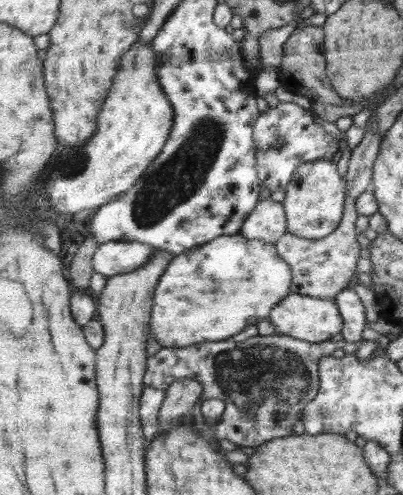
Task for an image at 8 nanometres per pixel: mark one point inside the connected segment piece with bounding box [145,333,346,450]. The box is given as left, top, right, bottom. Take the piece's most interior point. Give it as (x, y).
(254, 391)

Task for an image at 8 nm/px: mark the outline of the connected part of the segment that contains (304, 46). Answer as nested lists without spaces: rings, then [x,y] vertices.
[[[308,26],[302,29],[296,28],[284,42],[283,58],[278,70],[279,84],[288,88],[294,94],[306,96],[310,102],[321,102],[336,106],[343,106],[343,98],[334,90],[332,80],[329,78],[325,62],[325,33],[324,26]]]

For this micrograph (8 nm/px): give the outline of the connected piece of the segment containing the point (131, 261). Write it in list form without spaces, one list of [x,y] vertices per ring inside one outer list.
[[[110,241],[98,245],[92,258],[94,271],[114,276],[118,273],[133,273],[148,264],[157,249],[149,243],[138,241]]]

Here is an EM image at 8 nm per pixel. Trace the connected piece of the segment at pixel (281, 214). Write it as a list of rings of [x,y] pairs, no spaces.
[[[271,197],[262,200],[246,217],[240,233],[243,238],[258,239],[267,243],[280,240],[285,234],[290,234],[285,206],[282,202],[275,202]]]

